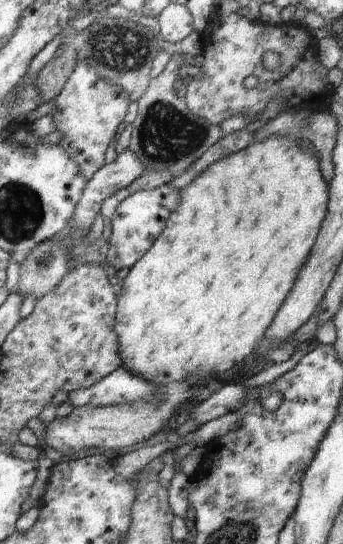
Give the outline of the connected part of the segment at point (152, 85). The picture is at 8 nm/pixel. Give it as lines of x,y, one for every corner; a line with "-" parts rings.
184,53
170,54
170,60
158,77
151,78
144,97
138,102
137,116
130,139
130,151
144,165
144,174
168,173
173,178
186,171
201,155
223,137
219,125
212,125
204,118
194,115
184,99
176,95
174,83
178,71
190,57

